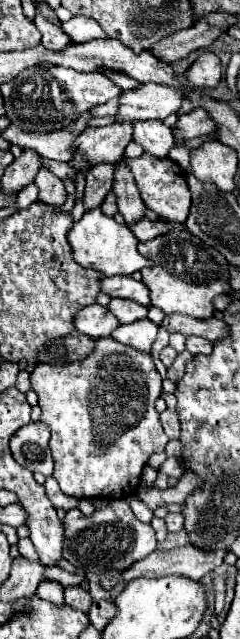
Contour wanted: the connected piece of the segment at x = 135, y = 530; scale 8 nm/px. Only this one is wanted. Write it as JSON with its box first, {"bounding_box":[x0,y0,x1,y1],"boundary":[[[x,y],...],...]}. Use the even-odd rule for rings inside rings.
{"bounding_box":[63,499,157,575],"boundary":[[[111,499],[107,507],[95,511],[93,515],[77,515],[77,509],[65,515],[65,537],[63,555],[75,567],[83,567],[97,575],[121,575],[133,563],[145,559],[157,549],[157,537],[151,525],[141,523],[125,499]]]}

